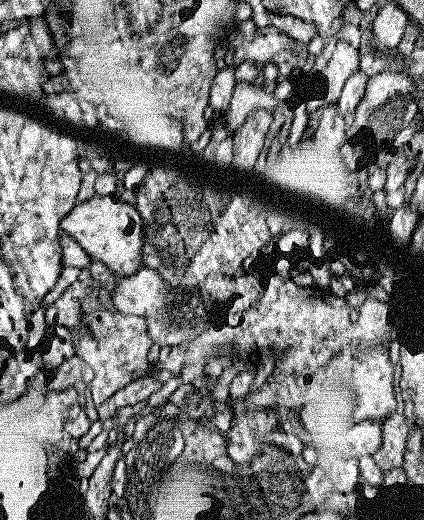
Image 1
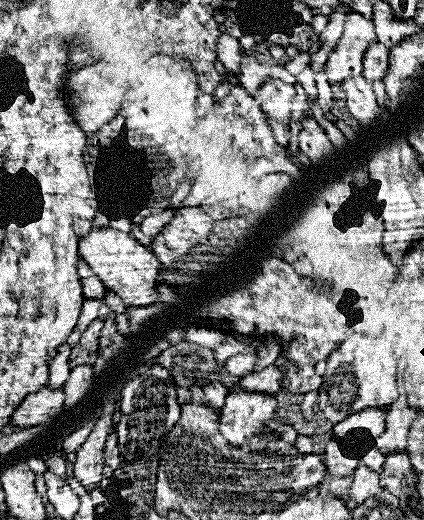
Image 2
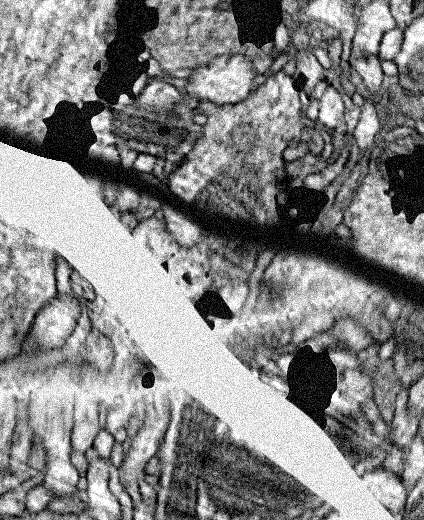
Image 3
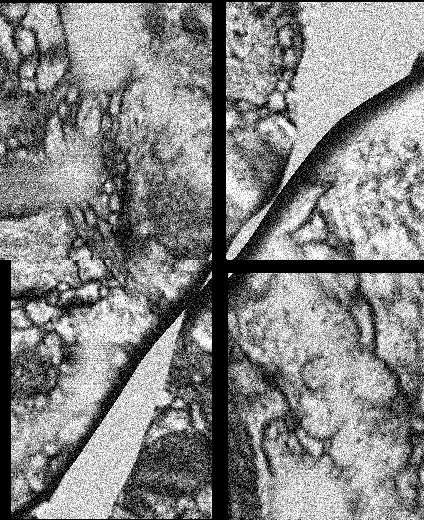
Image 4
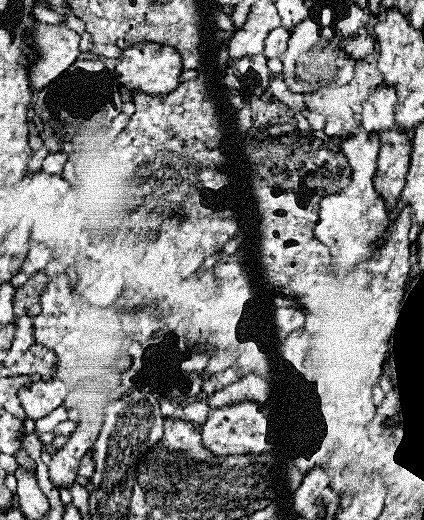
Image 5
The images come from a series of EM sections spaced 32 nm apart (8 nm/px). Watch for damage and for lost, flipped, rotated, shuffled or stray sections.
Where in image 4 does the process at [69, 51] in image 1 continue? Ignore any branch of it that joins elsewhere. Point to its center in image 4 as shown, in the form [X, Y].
[284, 37]

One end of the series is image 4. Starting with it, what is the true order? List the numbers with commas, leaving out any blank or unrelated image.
4, 3, 5, 2, 1

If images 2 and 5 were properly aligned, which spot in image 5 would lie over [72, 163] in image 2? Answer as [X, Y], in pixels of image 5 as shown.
[13, 120]

